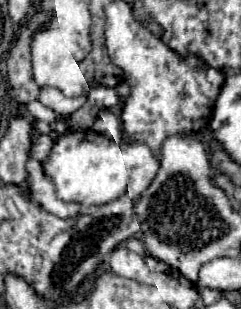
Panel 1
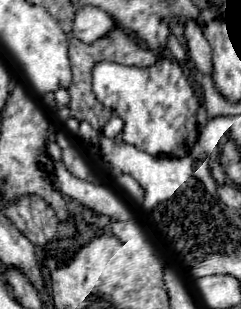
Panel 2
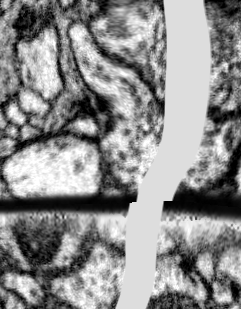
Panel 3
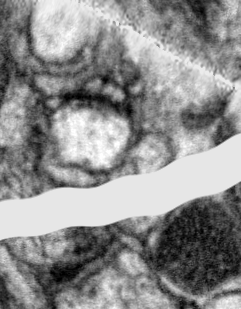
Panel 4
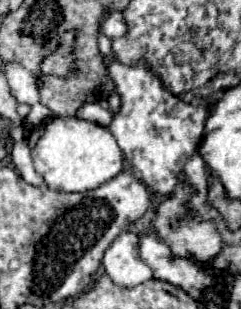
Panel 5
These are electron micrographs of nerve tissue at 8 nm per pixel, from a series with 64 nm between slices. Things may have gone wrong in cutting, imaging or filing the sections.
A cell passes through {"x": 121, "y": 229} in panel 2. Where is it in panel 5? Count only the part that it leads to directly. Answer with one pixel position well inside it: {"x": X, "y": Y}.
{"x": 122, "y": 263}

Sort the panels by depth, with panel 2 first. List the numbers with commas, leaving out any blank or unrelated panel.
2, 4, 1, 3, 5

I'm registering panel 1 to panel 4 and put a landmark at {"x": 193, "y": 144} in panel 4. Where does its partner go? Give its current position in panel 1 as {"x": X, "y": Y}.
{"x": 187, "y": 147}

